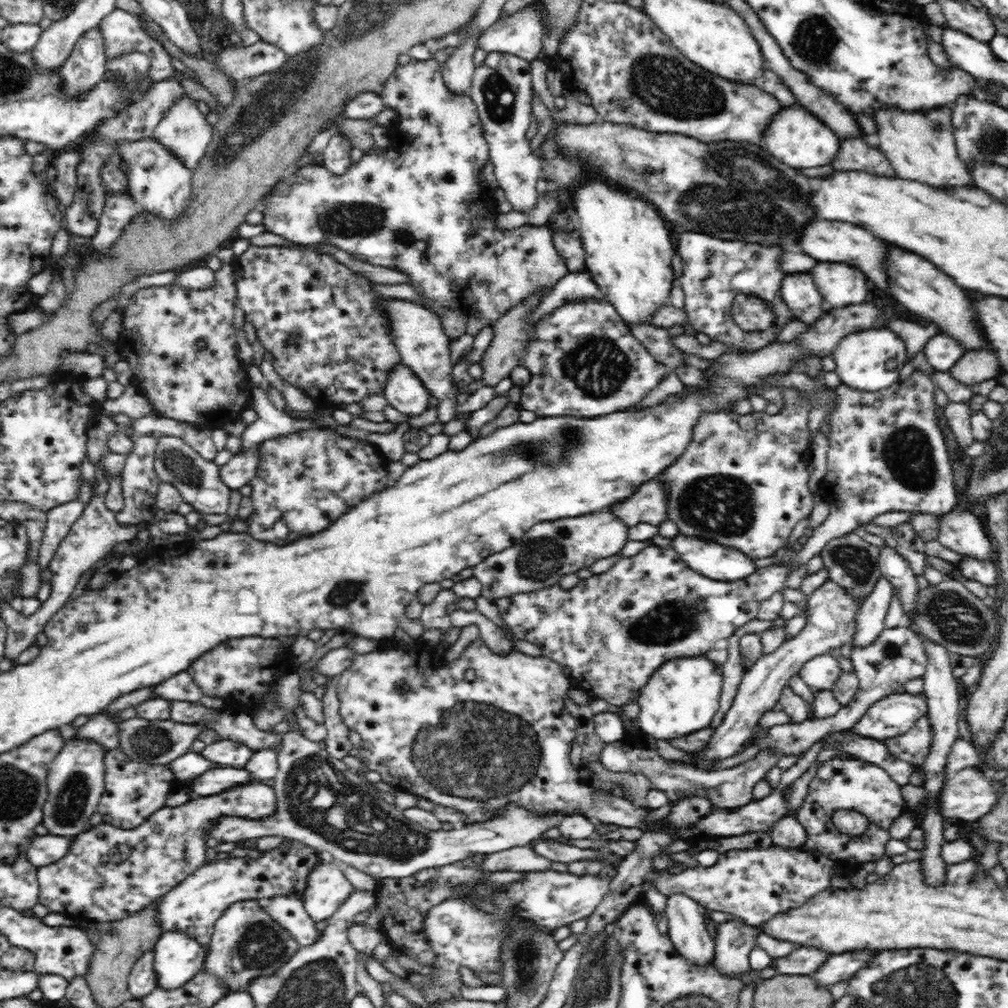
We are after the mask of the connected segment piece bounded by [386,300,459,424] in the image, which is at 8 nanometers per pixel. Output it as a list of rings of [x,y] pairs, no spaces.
[[[390,300],[386,304],[390,322],[394,322],[394,330],[398,330],[398,346],[402,346],[402,363],[410,367],[423,385],[437,399],[438,422],[446,423],[454,420],[459,412],[456,396],[459,394],[452,378],[452,359],[449,337],[445,334],[440,317],[430,309],[401,300]]]

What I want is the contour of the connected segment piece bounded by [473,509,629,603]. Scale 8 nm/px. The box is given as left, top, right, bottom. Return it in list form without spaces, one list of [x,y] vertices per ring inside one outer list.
[[[605,509],[595,513],[566,517],[535,524],[514,546],[487,556],[473,568],[473,575],[482,585],[481,595],[496,603],[499,598],[514,593],[541,589],[558,583],[565,574],[590,568],[596,560],[612,556],[628,542],[626,523],[622,523],[612,511]]]

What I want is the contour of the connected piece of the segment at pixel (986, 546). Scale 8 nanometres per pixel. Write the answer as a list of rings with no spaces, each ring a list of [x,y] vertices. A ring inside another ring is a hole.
[[[952,509],[939,517],[937,540],[946,548],[978,560],[991,561],[992,544],[978,517],[971,511]]]

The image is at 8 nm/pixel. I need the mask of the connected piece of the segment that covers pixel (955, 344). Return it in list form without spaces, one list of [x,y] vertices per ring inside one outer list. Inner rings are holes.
[[[939,333],[927,341],[923,351],[934,370],[947,372],[965,354],[965,347],[956,338]]]

